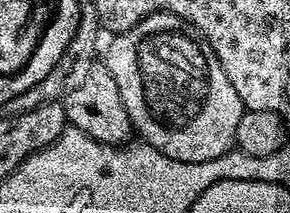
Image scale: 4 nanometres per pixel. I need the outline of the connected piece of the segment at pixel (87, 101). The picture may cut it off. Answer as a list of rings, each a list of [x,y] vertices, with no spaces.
[[[94,58],[76,66],[67,80],[63,103],[68,127],[83,130],[83,134],[95,138],[95,142],[121,146],[134,135],[127,106],[123,106],[123,98],[119,98],[119,86],[115,86],[111,70],[107,70],[100,59]]]

